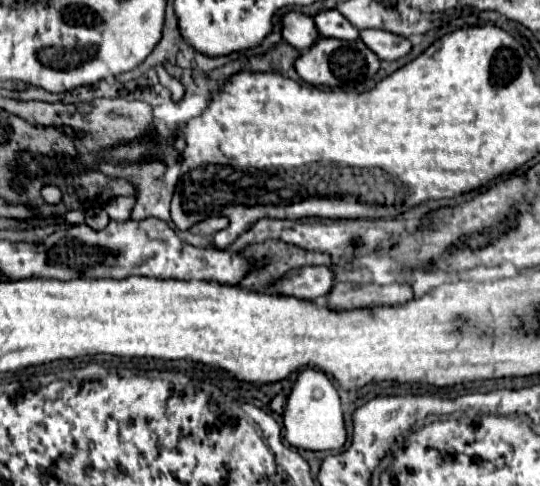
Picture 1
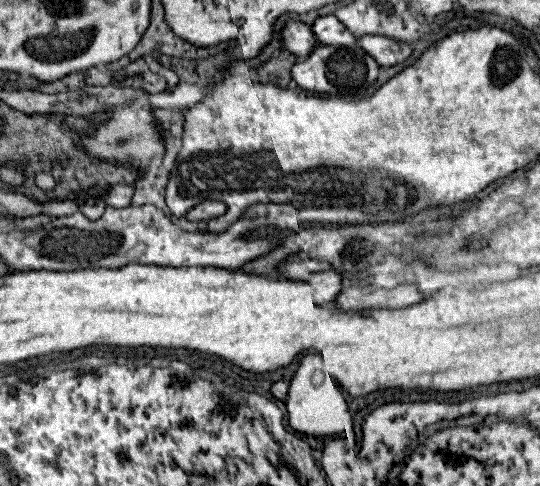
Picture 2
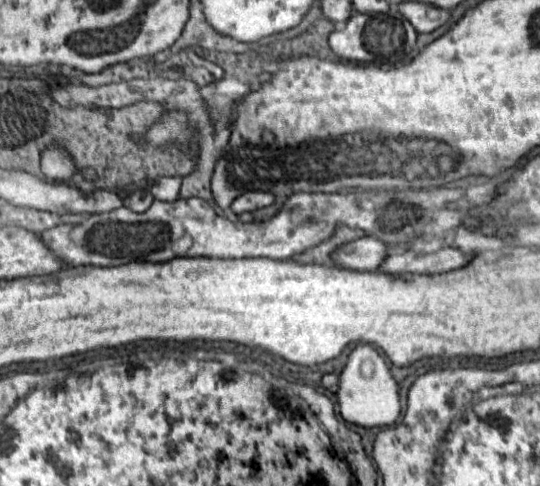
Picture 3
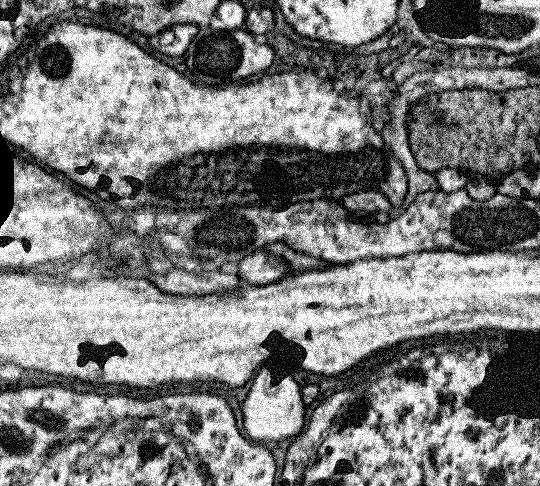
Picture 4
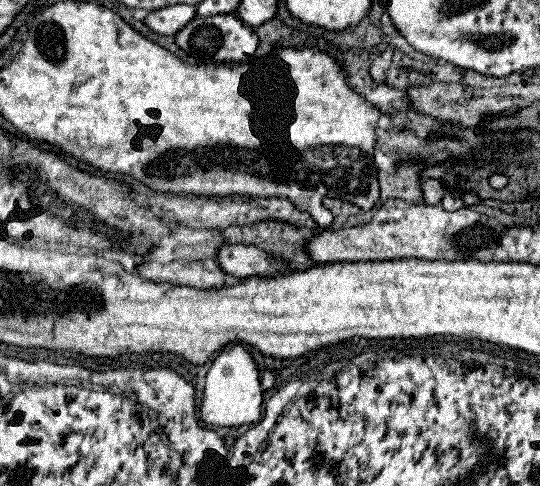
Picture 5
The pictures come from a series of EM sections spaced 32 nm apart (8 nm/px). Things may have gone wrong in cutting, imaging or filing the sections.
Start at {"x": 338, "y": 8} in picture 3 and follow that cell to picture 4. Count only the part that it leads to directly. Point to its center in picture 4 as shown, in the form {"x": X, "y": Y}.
{"x": 260, "y": 21}

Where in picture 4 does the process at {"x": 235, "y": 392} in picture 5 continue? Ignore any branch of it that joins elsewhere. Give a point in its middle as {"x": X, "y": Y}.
{"x": 275, "y": 411}

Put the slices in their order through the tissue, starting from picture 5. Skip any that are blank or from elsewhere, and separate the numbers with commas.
5, 1, 2, 3, 4

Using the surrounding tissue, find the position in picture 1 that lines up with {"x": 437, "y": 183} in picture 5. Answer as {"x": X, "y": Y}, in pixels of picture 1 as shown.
{"x": 112, "y": 201}

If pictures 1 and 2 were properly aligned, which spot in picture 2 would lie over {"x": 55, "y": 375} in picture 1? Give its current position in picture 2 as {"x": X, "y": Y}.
{"x": 55, "y": 366}

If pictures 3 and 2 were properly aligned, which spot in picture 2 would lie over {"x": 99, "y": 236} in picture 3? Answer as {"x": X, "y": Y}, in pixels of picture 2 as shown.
{"x": 53, "y": 242}

